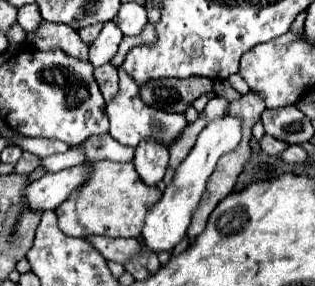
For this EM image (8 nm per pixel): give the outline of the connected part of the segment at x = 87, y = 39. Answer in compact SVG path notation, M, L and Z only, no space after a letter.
M93 25L93 27L85 27L85 29L79 29L77 33L79 33L79 37L81 37L81 41L83 41L83 43L91 45L91 43L95 41L95 37L99 35L101 27L103 27L103 25Z

